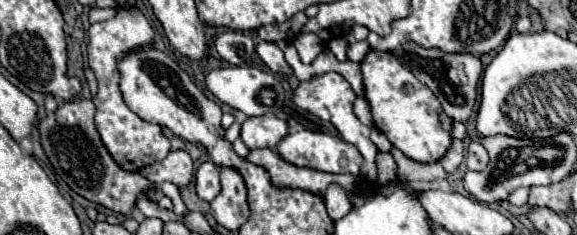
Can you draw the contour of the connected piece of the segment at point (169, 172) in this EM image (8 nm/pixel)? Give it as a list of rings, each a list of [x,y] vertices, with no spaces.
[[[170,151],[166,159],[146,165],[144,169],[140,169],[140,173],[152,185],[162,185],[162,183],[170,181],[178,189],[186,189],[194,177],[194,167],[192,167],[192,159],[186,151]]]

